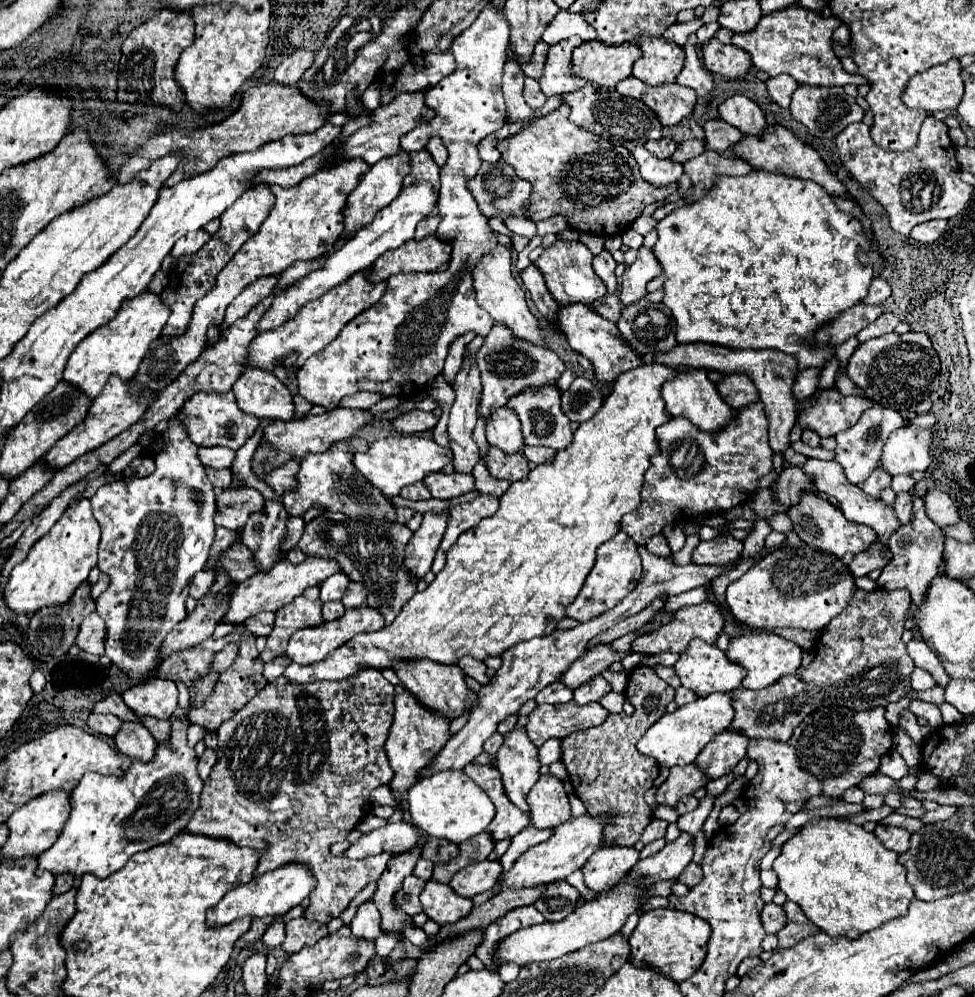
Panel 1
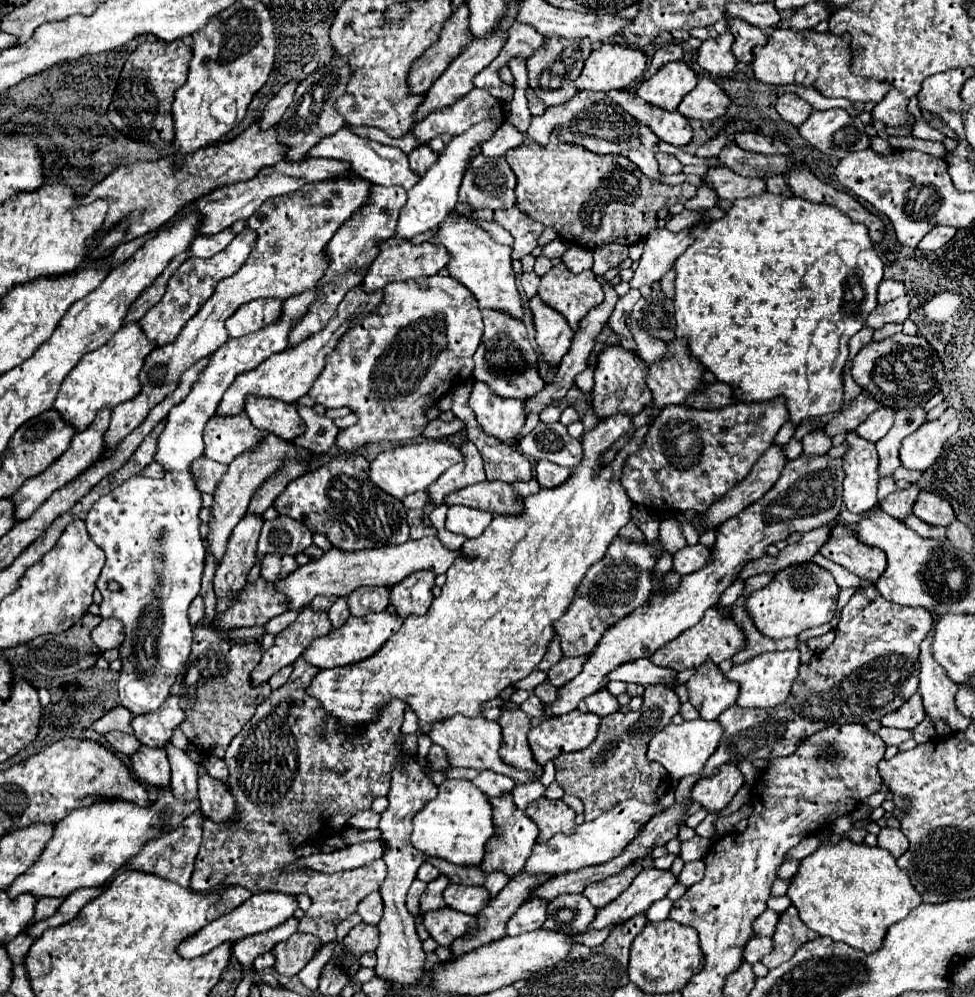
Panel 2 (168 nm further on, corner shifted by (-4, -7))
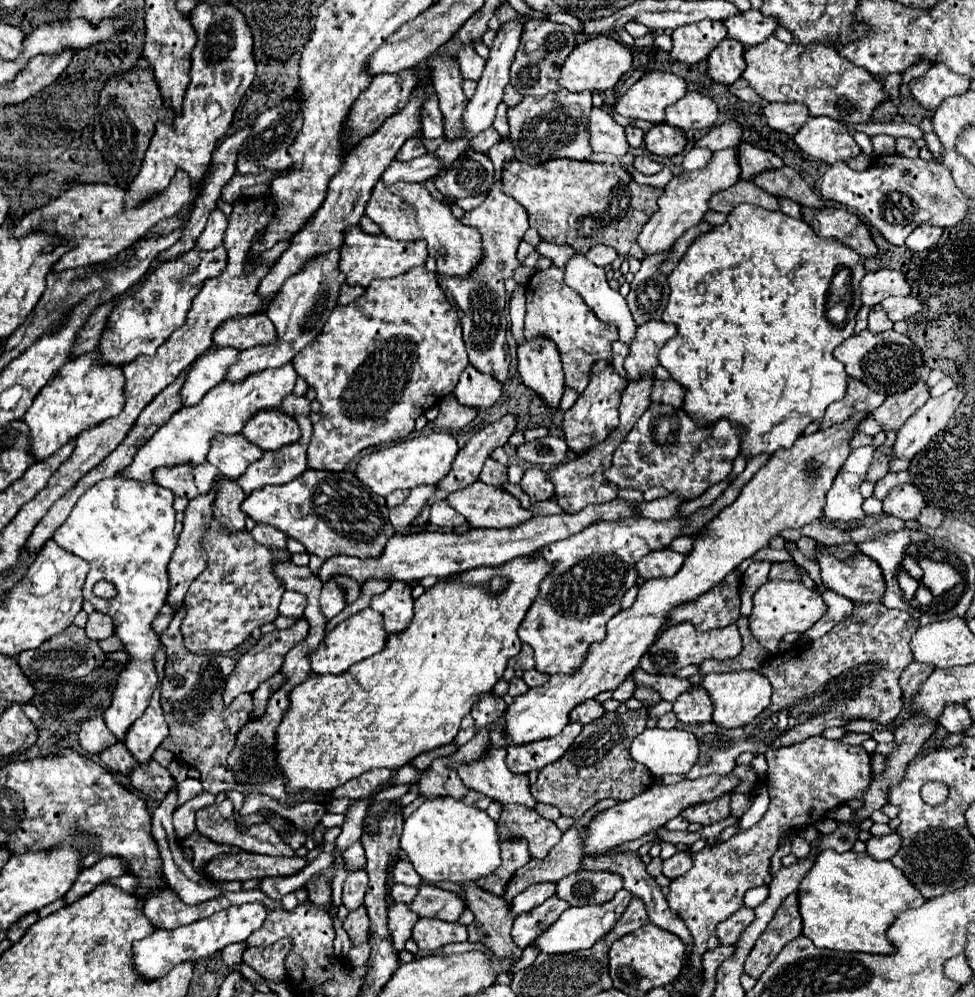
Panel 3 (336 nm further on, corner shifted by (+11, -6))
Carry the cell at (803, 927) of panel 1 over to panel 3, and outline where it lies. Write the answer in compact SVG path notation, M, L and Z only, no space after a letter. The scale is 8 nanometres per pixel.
M793 892L781 902L781 908L777 908L773 920L767 924L765 932L759 936L753 950L749 952L745 960L745 972L753 978L759 978L765 972L767 964L771 964L781 952L781 948L801 936L801 932L803 926L797 910L797 892Z

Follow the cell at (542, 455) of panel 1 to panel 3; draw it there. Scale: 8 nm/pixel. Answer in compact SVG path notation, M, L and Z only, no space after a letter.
M539 466L529 468L521 480L521 488L529 494L531 502L541 502L549 500L553 496L553 484L547 478L547 472Z

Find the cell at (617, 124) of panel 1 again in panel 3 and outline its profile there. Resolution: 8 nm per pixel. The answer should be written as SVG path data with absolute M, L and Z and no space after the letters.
M559 90L541 100L523 98L521 104L507 110L509 136L515 146L515 158L527 164L541 164L551 158L573 158L587 160L593 154L589 148L589 112L591 112L591 92L567 92Z

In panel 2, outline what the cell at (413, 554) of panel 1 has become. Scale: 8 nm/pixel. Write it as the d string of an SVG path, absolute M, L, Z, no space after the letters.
M412 573L408 581L400 581L390 589L390 603L394 605L398 617L406 619L410 615L424 615L432 603L432 573Z

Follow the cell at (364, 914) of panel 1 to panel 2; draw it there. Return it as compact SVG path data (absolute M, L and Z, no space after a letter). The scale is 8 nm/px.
M372 891L358 903L358 913L366 923L376 925L382 917L382 897L380 891Z

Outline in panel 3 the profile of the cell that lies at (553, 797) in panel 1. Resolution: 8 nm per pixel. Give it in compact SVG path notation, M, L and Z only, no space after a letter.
M507 804L503 808L497 830L501 840L513 836L525 838L529 842L529 852L533 858L545 858L563 836L555 822L545 820L533 808L525 808L521 804Z

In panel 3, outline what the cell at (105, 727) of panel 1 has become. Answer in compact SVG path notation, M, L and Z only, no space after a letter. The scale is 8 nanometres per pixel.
M113 744L109 748L105 748L105 752L99 754L99 758L103 760L103 764L111 770L117 770L117 772L123 772L123 774L129 774L133 770L133 766L137 764L135 758L131 756L131 752L125 748L125 744Z

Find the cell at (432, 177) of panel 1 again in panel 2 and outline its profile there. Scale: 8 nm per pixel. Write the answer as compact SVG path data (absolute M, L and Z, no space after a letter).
M418 147L408 155L408 161L418 175L424 175L428 171L428 167L436 163L436 159L438 159L438 155L430 147Z

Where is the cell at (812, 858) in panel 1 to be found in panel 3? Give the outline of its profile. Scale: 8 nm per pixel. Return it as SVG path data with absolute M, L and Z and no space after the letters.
M821 852L813 860L813 868L805 874L799 888L799 912L803 918L803 934L819 948L843 952L893 952L885 932L897 912L917 908L925 898L889 860L873 860L869 854Z

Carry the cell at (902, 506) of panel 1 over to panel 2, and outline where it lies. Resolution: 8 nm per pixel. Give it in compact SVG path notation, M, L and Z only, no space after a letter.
M912 483L906 489L896 489L894 493L890 493L884 501L880 501L880 507L890 515L890 517L906 517L912 513L912 505L916 501L916 495L920 493L920 487L916 483Z

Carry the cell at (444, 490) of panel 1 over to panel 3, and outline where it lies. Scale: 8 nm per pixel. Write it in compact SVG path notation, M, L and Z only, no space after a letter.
M481 480L449 494L445 502L463 514L471 526L479 528L511 528L531 518L531 512L523 510L519 500L505 488L501 490Z

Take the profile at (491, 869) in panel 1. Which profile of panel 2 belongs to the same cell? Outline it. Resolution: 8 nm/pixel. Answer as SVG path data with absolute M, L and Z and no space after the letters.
M448 885L442 897L446 907L466 915L478 915L490 901L490 895L484 887L464 887L464 885Z

